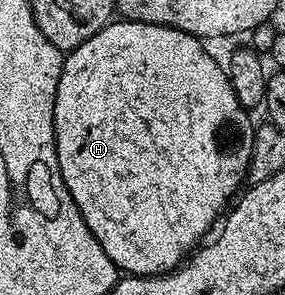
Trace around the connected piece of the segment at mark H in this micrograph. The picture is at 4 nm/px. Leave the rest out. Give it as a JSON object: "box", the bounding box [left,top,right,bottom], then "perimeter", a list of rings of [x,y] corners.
{"box":[54,18,256,276],"perimeter":[[[120,18],[107,23],[104,28],[64,57],[54,106],[56,153],[60,173],[66,190],[74,198],[86,226],[90,226],[94,238],[98,238],[102,250],[106,250],[106,254],[121,273],[129,276],[160,276],[164,272],[172,272],[185,263],[193,249],[205,239],[203,236],[208,231],[209,233],[213,231],[212,223],[216,219],[219,221],[225,215],[226,209],[241,191],[240,183],[242,185],[245,183],[248,174],[256,128],[248,117],[251,116],[249,109],[244,108],[242,102],[238,102],[234,86],[230,86],[225,65],[221,61],[219,64],[204,49],[204,44],[205,41],[201,37],[191,36],[177,28]]]}

